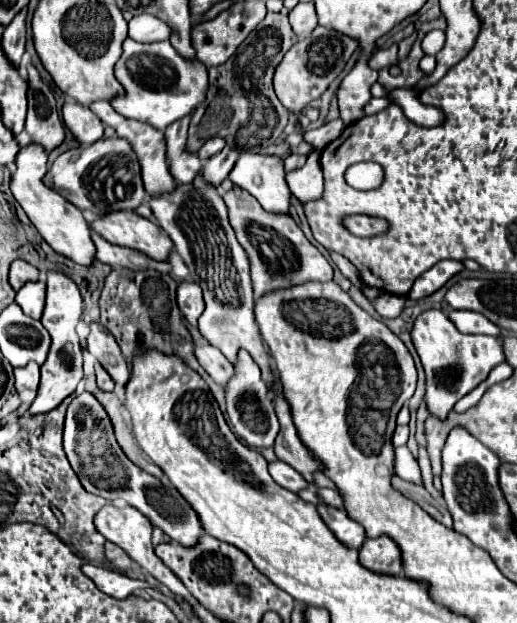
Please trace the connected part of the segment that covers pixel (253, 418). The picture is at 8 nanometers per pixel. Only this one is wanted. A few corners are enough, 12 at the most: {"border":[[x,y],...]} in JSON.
{"border":[[245,350],[225,386],[231,430],[273,446],[279,422],[261,368]]}

